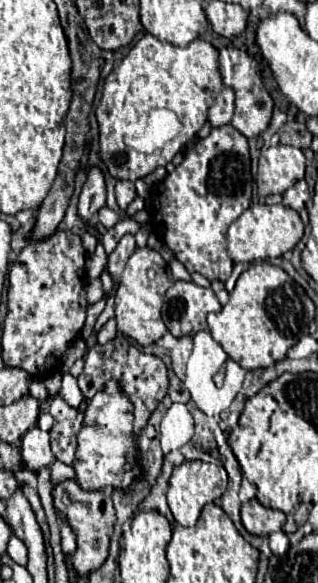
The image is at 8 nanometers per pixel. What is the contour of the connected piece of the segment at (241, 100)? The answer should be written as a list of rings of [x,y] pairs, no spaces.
[[[228,46],[228,48],[220,50],[220,74],[222,74],[224,84],[232,86],[236,92],[236,110],[234,110],[234,118],[230,124],[246,138],[260,136],[268,128],[270,118],[272,118],[272,98],[264,90],[262,80],[256,74],[256,60],[252,56],[248,56],[246,52]]]

